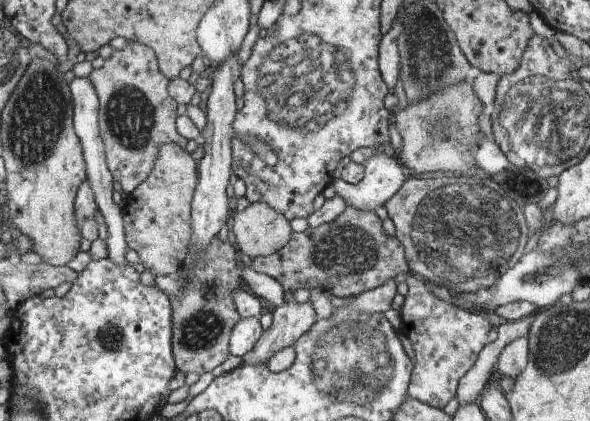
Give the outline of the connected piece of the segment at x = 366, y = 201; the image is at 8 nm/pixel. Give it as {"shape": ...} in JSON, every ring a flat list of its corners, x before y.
{"shape":[[388,148,373,151,372,157,364,166,365,173,359,183,339,183,333,189,347,206,364,212,374,212,400,191,405,183,405,173,397,156]]}

